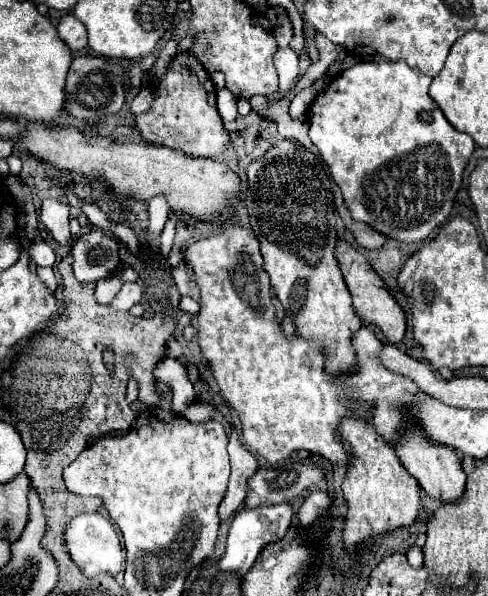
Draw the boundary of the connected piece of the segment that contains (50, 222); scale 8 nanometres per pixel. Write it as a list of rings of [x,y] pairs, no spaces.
[[[44,199],[42,209],[40,209],[40,221],[44,227],[54,235],[54,239],[62,245],[68,243],[70,239],[70,207],[56,201],[56,199]]]

